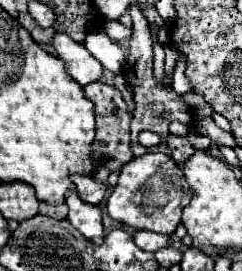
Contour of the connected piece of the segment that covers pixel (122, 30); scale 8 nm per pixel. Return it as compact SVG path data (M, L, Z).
M107 20L104 24L104 29L113 41L123 41L123 39L127 39L131 35L131 29L125 27L118 20Z

